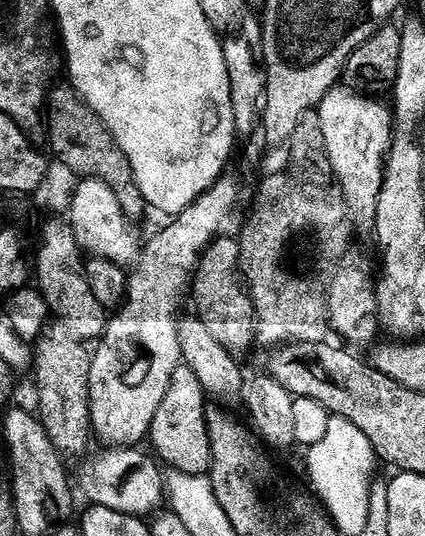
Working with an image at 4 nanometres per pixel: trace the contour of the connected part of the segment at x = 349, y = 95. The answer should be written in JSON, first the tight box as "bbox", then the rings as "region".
{"bbox":[314,82,393,221],"region":[[[338,82],[314,110],[322,122],[328,161],[335,179],[340,179],[339,189],[358,216],[360,211],[362,219],[371,221],[376,215],[376,200],[384,184],[388,151],[392,148],[393,109],[387,103],[384,105],[372,96],[363,96],[347,88],[344,82]]]}

